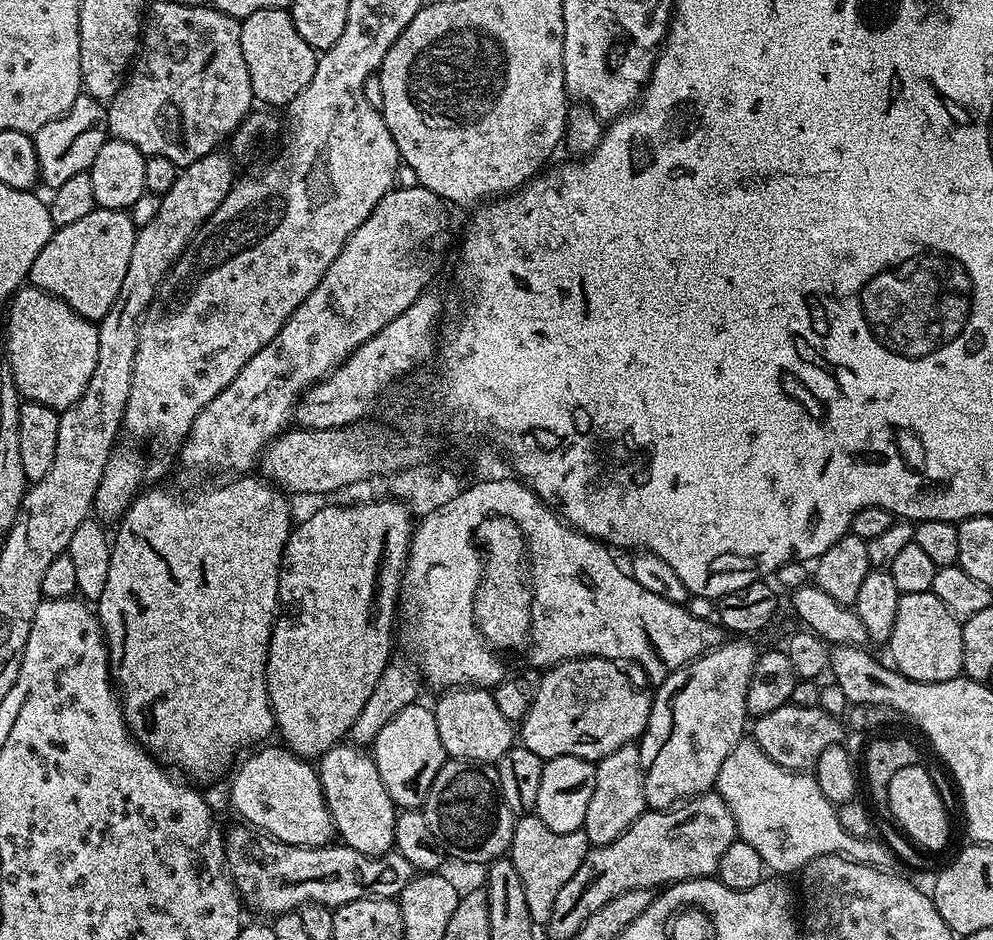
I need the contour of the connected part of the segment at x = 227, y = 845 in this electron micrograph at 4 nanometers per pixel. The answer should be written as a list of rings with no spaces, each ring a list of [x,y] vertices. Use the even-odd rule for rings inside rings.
[[[239,827],[224,832],[224,859],[241,901],[260,912],[294,912],[303,904],[324,904],[335,910],[342,904],[367,896],[396,898],[402,890],[406,890],[414,875],[412,864],[395,850],[381,856],[367,856],[358,854],[358,850],[353,848],[344,847],[340,842],[323,848],[299,848],[293,844],[283,844],[281,840],[273,840],[271,836],[263,835],[251,827]]]

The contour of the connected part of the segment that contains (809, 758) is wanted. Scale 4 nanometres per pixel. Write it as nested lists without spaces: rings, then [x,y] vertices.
[[[791,702],[778,706],[778,710],[770,710],[770,714],[755,717],[750,728],[751,739],[756,741],[762,754],[766,754],[766,758],[778,762],[778,766],[791,772],[808,772],[815,769],[826,746],[841,743],[845,739],[844,732],[846,733],[845,725],[837,717],[826,714],[826,710],[798,706]]]

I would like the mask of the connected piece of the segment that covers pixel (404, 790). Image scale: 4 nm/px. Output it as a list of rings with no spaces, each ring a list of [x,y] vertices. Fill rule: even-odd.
[[[407,704],[401,712],[394,714],[370,745],[370,755],[378,766],[382,786],[386,786],[386,794],[390,794],[400,810],[423,809],[430,786],[434,786],[434,778],[438,778],[438,770],[442,770],[446,759],[442,738],[438,738],[435,711],[431,707],[423,708],[422,704]]]

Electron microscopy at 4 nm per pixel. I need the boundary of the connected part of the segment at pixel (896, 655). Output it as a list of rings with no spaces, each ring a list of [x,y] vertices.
[[[931,592],[903,594],[894,618],[894,634],[886,642],[897,672],[919,684],[946,682],[964,671],[962,666],[962,623],[942,606]]]

